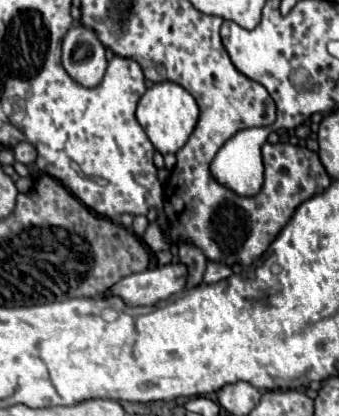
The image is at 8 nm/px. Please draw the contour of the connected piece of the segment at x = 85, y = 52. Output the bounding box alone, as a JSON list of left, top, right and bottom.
[61,27,107,87]

